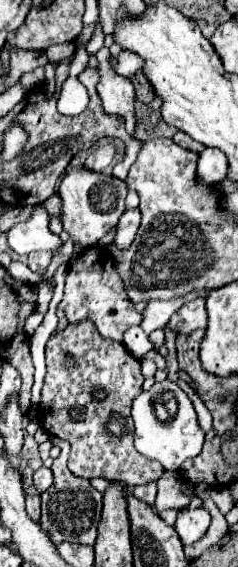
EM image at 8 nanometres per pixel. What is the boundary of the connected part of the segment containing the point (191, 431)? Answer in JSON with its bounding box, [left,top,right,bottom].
[133,379,205,471]

